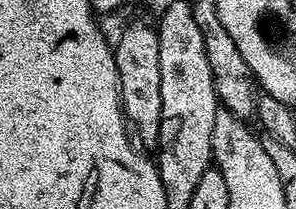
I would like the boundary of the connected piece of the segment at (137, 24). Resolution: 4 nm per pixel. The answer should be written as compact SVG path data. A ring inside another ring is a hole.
M132 21L120 33L120 38L114 41L116 55L116 70L120 80L120 106L124 108L125 118L131 128L140 132L140 137L146 144L155 146L160 136L160 116L162 115L162 67L158 67L158 34L155 28L144 21Z

